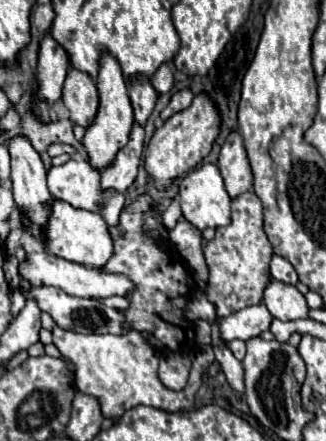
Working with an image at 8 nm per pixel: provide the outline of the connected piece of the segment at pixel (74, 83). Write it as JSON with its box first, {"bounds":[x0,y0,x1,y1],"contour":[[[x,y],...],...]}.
{"bounds":[63,67,99,127],"contour":[[[71,67],[65,79],[65,93],[63,103],[71,113],[71,121],[83,127],[89,127],[95,119],[99,107],[99,95],[93,77],[87,73]]]}

